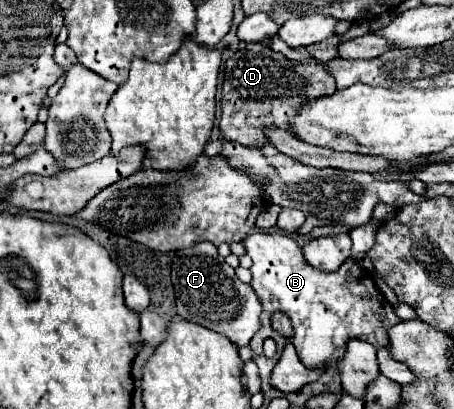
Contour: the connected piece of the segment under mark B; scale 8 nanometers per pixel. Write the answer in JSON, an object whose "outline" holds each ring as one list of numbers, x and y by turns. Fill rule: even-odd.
{"outline":[[251,233,241,243,245,245,247,255,253,259,251,287,263,303,263,327,257,335,275,339,277,351,281,351,289,343,289,337,279,335,271,327,271,315,277,311,285,313,293,323,295,333,291,341,321,341,321,345,325,345,329,343,329,333,345,331,345,341,351,337,359,337,367,343,373,343,375,347,389,345,387,329,395,325,399,317,393,313,393,307,377,289,373,277,357,261,347,259,337,271,323,273,305,261,301,247,289,235]]}

